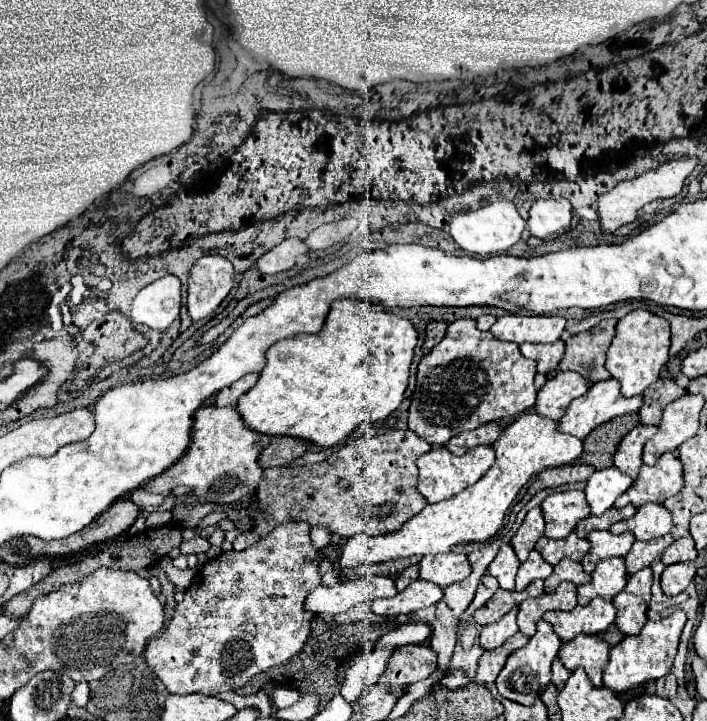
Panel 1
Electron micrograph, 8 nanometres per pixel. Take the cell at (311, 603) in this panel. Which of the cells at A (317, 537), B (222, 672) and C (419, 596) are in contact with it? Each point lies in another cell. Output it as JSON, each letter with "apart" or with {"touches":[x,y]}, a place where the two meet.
{"A":"apart","B":{"touches":[305,600]},"C":{"touches":[384,598]}}

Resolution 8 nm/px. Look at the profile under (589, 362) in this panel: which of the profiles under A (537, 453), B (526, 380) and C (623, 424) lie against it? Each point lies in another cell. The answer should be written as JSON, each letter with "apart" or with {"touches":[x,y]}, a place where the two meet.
{"A":"apart","B":"apart","C":"apart"}

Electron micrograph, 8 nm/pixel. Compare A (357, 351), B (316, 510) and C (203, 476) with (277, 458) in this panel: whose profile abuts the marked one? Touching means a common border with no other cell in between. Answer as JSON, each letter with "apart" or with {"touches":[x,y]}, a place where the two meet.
{"A":{"touches":[288,435]},"B":{"touches":[272,467]},"C":{"touches":[259,454]}}

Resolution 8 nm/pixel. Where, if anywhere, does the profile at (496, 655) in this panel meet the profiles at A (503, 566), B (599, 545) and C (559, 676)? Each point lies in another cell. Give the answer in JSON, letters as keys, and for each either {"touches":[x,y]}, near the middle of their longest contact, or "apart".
{"A":"apart","B":"apart","C":"apart"}

